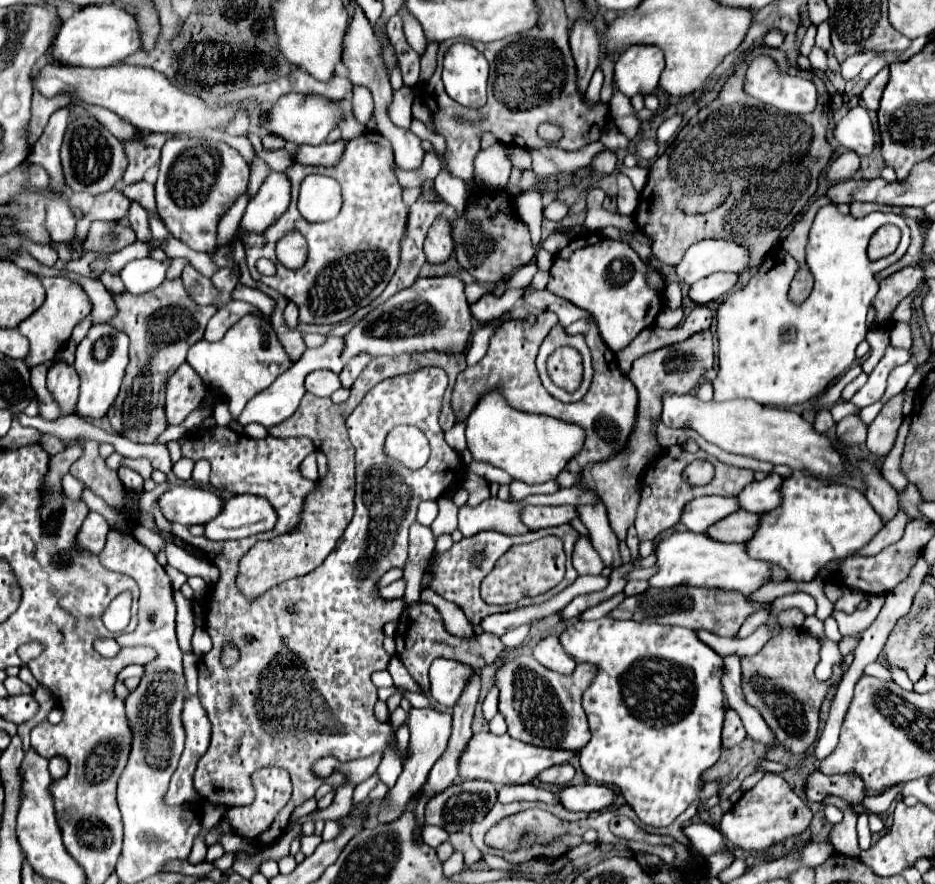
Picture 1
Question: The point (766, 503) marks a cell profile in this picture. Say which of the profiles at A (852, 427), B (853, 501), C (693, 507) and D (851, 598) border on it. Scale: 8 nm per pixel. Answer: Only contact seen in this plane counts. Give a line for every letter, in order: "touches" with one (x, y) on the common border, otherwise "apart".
A: apart
B: touches (781, 500)
C: touches (738, 503)
D: apart

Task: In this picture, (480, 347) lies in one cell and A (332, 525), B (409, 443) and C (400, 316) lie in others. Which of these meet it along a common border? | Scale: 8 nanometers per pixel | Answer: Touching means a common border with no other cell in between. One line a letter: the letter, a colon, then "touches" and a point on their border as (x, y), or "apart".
A: touches (466, 358)
B: apart
C: touches (469, 339)

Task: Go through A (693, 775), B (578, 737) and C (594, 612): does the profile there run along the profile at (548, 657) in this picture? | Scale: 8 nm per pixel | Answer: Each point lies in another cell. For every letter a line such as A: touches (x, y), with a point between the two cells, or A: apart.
A: touches (565, 649)
B: touches (550, 668)
C: apart

